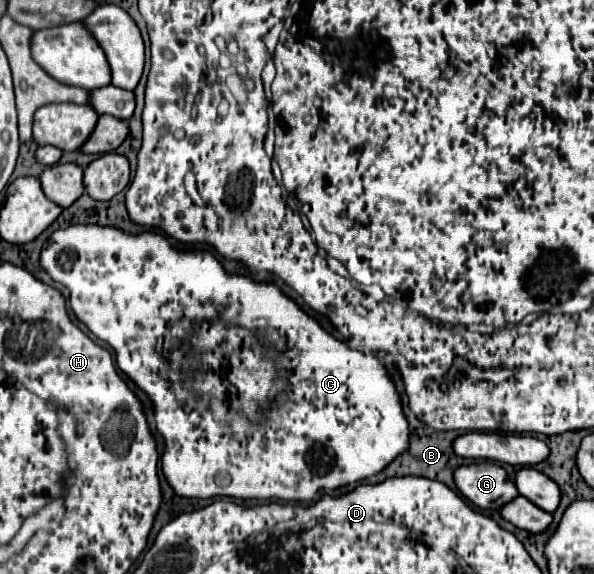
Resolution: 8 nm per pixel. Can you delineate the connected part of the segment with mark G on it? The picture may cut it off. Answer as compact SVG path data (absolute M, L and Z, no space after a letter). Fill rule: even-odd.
M480 462L454 470L454 484L478 508L500 508L518 496L508 472L496 462Z

